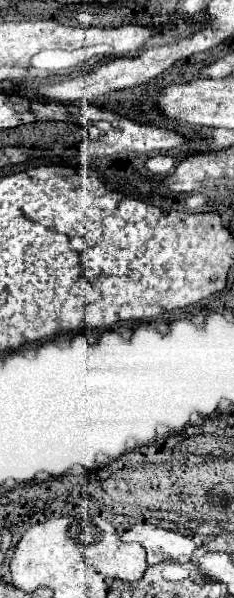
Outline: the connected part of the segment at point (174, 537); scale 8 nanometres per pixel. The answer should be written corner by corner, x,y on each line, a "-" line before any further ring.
147,523
133,525
121,535
121,539
125,543
129,541
141,543
147,551
149,565
155,565
161,561
177,561
177,563
183,561
185,563
191,559
191,553
197,549
197,545
189,537
155,527
155,525
147,525

